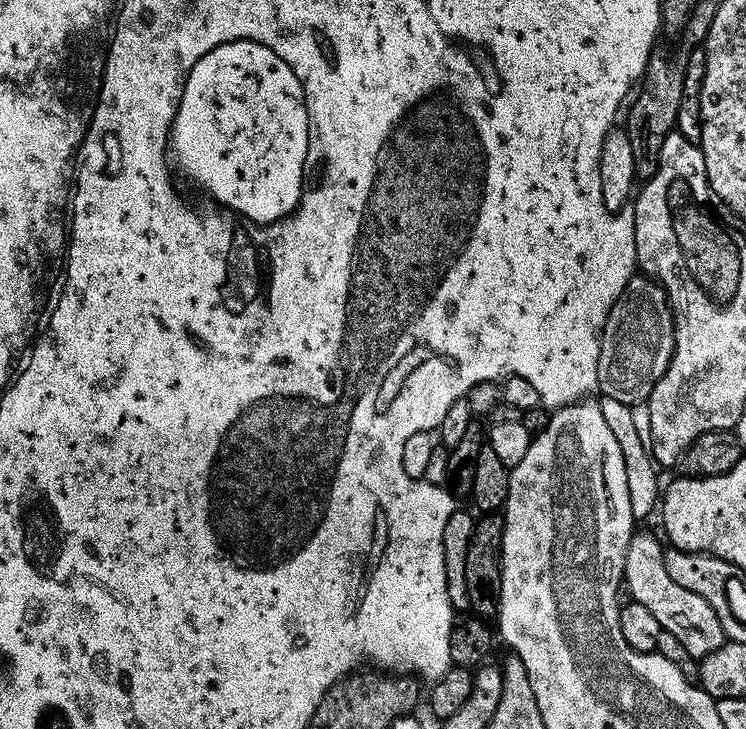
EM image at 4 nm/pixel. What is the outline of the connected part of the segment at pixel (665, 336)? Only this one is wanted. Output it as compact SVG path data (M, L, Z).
M634 274L626 290L616 299L614 306L608 310L604 326L600 333L600 357L598 358L598 388L603 395L618 398L618 402L640 406L647 401L658 378L666 374L666 366L674 354L674 322L672 307L668 304L668 295L659 280L648 274Z

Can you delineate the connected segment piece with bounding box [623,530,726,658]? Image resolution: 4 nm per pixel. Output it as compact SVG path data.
M633 531L630 542L626 546L623 580L630 585L632 599L642 602L642 606L646 606L646 610L650 610L654 618L658 618L661 629L674 634L674 638L678 638L678 642L686 646L690 655L697 658L709 656L711 652L726 643L722 622L718 622L718 614L710 610L706 598L698 598L694 590L686 590L686 586L678 586L678 582L670 578L664 561L666 548L661 537L657 536L652 532Z

